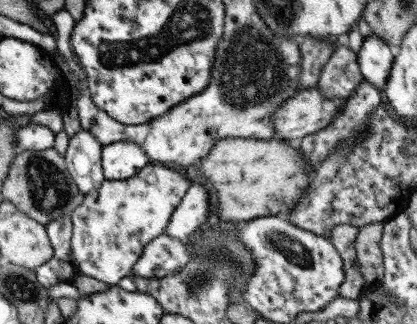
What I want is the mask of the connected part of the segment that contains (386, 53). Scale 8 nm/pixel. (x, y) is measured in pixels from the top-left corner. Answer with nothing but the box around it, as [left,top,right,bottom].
[358,35,394,92]

